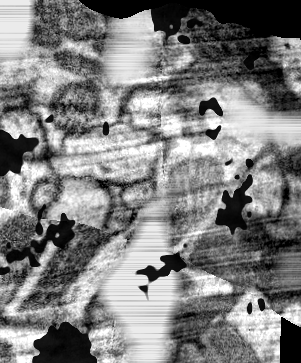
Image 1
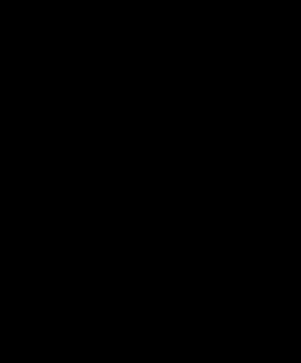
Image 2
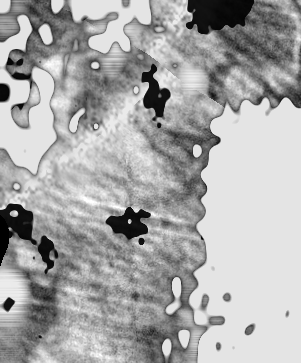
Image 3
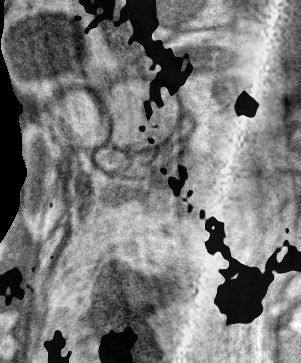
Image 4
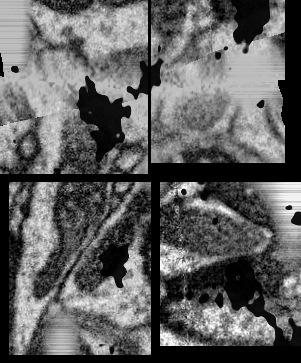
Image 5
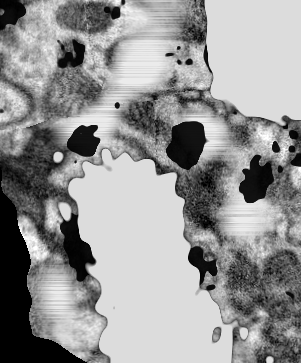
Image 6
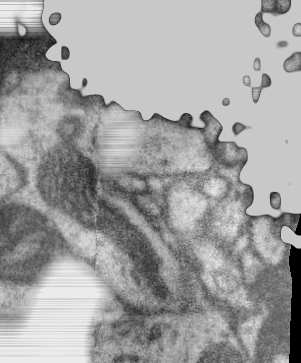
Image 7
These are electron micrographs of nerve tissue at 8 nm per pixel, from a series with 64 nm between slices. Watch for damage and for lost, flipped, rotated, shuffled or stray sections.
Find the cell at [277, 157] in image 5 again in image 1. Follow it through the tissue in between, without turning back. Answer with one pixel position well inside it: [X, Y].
[262, 191]

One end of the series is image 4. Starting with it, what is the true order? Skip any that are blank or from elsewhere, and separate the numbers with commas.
4, 3, 6, 7, 1, 5

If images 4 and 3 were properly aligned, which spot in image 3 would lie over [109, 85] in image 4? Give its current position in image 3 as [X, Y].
[204, 59]

